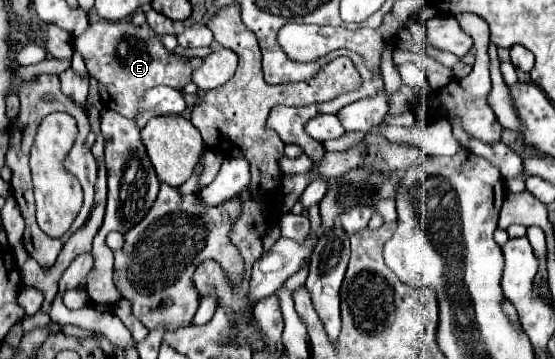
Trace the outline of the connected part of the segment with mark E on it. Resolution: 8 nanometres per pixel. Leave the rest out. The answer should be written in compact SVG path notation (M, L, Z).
M99 20L95 24L89 24L87 30L73 40L73 48L83 56L89 74L99 82L103 98L101 104L127 118L135 116L143 92L159 84L181 90L187 82L191 82L191 72L201 66L201 58L185 58L169 52L149 24L135 26L129 20L125 22Z

